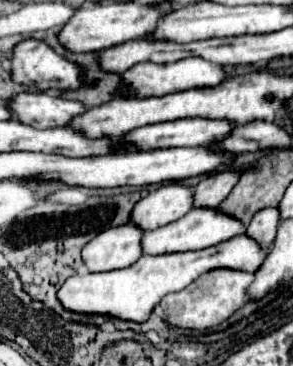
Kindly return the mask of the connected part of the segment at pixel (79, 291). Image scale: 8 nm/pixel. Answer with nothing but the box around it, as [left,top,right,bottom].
[57,235,269,321]

